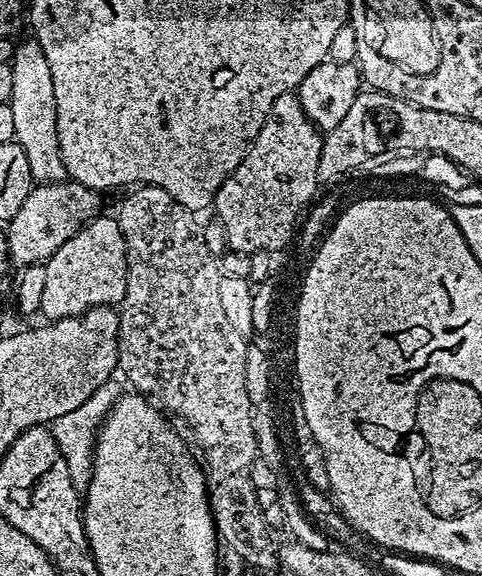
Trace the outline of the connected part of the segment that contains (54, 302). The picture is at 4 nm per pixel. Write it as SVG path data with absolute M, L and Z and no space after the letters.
M98 215L71 234L44 262L45 278L40 278L40 316L45 319L77 317L97 305L116 306L125 300L129 264L123 231L116 216Z

